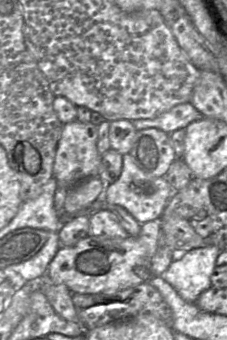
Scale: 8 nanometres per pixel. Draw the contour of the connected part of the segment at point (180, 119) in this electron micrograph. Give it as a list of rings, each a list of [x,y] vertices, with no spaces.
[[[190,102],[181,103],[153,119],[137,119],[131,121],[137,131],[156,128],[167,134],[178,129],[185,129],[190,123],[202,119]]]

